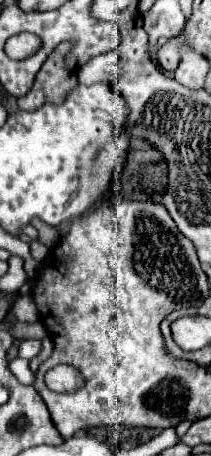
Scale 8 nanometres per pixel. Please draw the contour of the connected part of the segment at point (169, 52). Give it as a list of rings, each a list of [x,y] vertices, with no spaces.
[[[171,38],[171,40],[167,40],[167,44],[163,44],[159,48],[157,60],[165,72],[175,72],[177,64],[179,64],[179,44],[181,44],[179,38]]]

